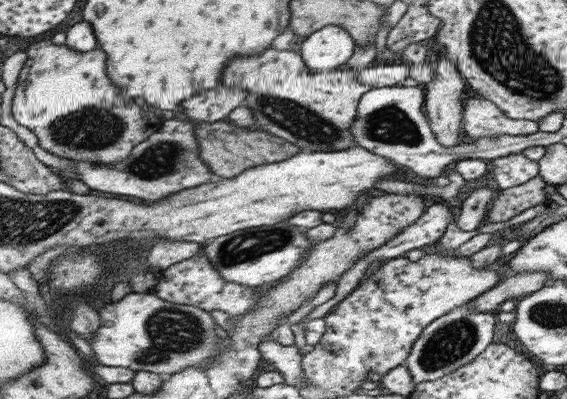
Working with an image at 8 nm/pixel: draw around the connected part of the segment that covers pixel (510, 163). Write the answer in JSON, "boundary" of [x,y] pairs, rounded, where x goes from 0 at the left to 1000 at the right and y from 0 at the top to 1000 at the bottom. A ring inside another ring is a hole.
{"boundary":[[[919,383],[868,396],[868,451],[878,476],[907,471],[949,439],[947,404],[931,401]]]}

